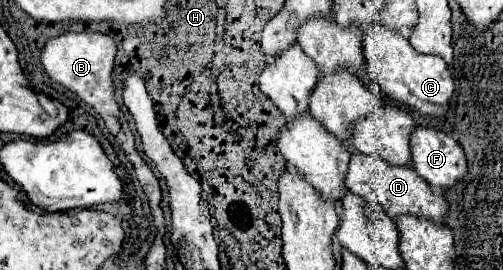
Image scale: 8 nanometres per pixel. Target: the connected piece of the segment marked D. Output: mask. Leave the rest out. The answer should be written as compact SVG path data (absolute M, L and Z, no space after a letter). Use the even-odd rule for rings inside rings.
M353 153L343 181L351 193L357 193L371 203L379 203L385 209L385 213L389 213L391 219L403 213L413 213L413 215L421 215L433 221L445 221L445 213L447 213L445 197L441 195L441 191L429 187L429 183L425 183L425 179L421 179L413 171L413 167L397 167L397 165L385 163L381 157Z

